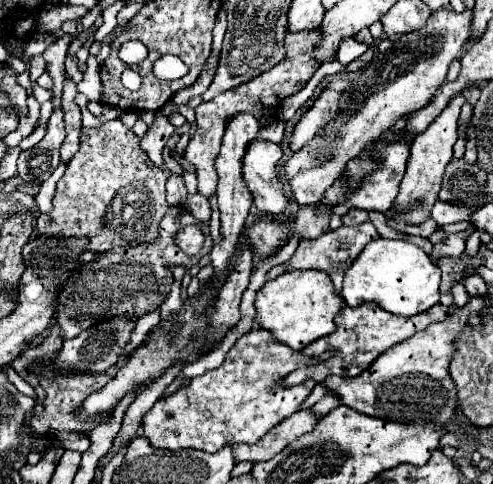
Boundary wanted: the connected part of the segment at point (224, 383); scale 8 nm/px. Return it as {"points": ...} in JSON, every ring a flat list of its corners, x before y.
{"points":[[261,328,247,332,237,340,237,344,229,350,225,362,217,368,211,370,203,376,197,376,191,380,189,386,179,388,175,394,169,398,157,400,157,404,143,416,143,428,145,428,145,438,157,446,157,448,167,448,167,450,177,450,177,448,197,448,205,452,217,452,225,444,233,442,247,442,253,444,255,440,261,440,273,426,277,426,281,420,297,412,299,404,311,394,315,388,315,380,305,380,299,386,283,386,283,376,293,372,299,366,311,366,321,360,325,360,329,354,323,356,307,356,303,352,295,352,283,344,277,344,271,336,271,332,265,332]]}

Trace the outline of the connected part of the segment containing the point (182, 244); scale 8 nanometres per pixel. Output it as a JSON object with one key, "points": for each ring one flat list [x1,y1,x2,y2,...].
{"points":[[185,226,185,236,177,236,177,246,187,256,199,254,199,250,203,248,203,242,205,242,205,236,199,226]]}

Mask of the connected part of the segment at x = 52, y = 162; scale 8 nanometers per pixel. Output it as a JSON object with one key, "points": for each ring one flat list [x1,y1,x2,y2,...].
{"points":[[55,110,49,118,45,138,19,156,19,178,27,184,43,184,59,166,59,148,65,140,63,112]]}

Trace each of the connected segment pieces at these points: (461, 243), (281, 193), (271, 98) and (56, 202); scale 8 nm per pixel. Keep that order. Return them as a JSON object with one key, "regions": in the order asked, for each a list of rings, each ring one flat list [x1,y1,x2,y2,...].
{"regions":[[[471,227,465,232,457,232,457,234,449,234,447,238,443,238,441,244,433,246,431,258,439,258,439,256,459,256,465,250,465,240,476,230,476,227]],[[253,140,243,160,243,176,253,192,253,204,265,216,281,216,289,204,277,170,283,154,283,148,273,142]],[[303,30,303,32,287,32,285,36,285,60,281,60,275,68,259,74,257,78,249,80,249,82,243,83,235,88,231,88,219,96,215,96,213,100,209,102,203,102,201,106,195,108,195,132,185,148,185,160,191,162,195,168,197,168,197,178,199,178,199,192,209,198,209,194,215,192,215,166,213,166,213,160,219,152,219,146,221,146,221,138,223,138,223,132,225,132,225,126,227,122,241,114,241,112,249,112,257,118,259,126,265,128,275,116,277,116,277,110,281,106,281,100,285,100,287,96,299,92,309,80,311,76,315,74,315,70,321,66,321,62,313,56,313,48,321,42,321,32,319,30]],[[111,120,111,122,105,122,101,126,95,126,95,128,81,128,81,148,79,152,73,156,73,160,67,164,67,170,65,174,61,176,61,180,57,182,57,192,55,192,55,198,53,198,53,212,51,214,41,214,35,222,35,236,37,238,87,238,89,244,85,246,85,250,91,250,91,252,107,252,111,250,113,246,135,246,135,244,149,244,149,242,155,242,157,240,157,232,159,232,159,222,161,218,165,216,165,212,169,210,169,204,165,200,165,184,167,184,167,178,169,178,169,172,155,166,149,156,141,150,139,146,139,138,133,134,133,130,129,130,127,126,123,126,119,120]]]}

